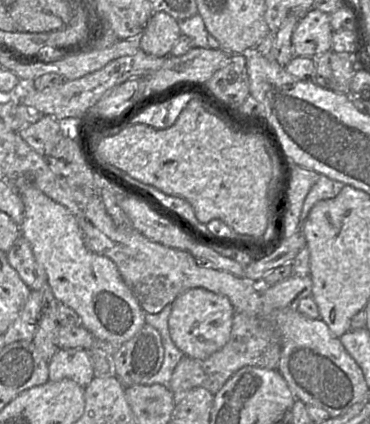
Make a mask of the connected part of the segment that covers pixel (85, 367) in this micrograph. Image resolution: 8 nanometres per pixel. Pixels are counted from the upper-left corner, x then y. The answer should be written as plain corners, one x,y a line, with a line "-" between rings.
83,348
59,349
48,368
50,381
70,379
84,389
95,377
89,353

